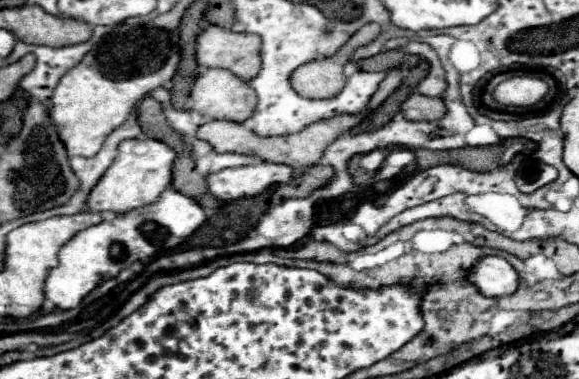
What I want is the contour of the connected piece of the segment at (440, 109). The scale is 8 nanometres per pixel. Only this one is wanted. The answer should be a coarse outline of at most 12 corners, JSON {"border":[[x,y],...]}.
{"border":[[413,93],[401,105],[411,121],[437,121],[447,113],[439,97]]}

